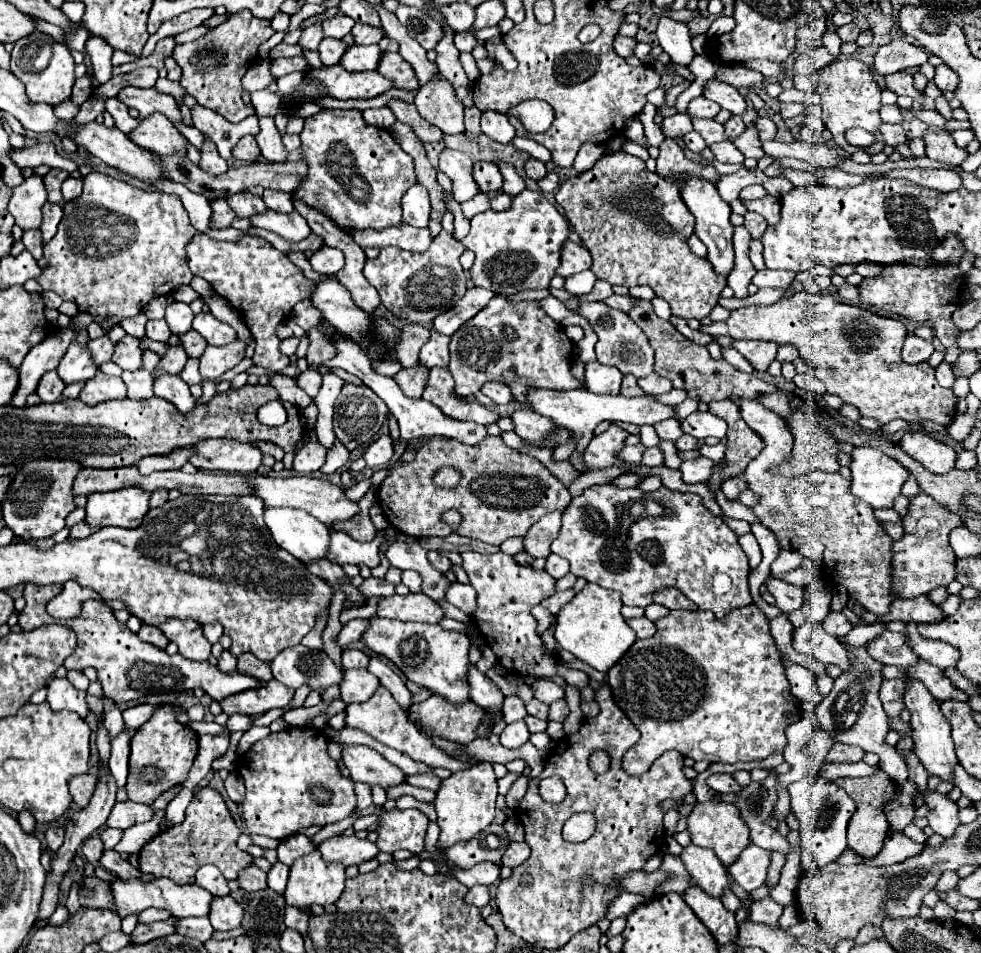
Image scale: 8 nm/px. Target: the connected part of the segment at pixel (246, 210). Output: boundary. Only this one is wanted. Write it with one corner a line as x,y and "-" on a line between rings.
237,192
237,194
233,194
233,196
229,196
227,198
227,204
235,210
235,214
237,216
241,216
241,218
249,218
249,216
253,216
253,214
257,214
257,212
265,212
267,208
265,208
265,202
261,200
261,196
253,196
251,192

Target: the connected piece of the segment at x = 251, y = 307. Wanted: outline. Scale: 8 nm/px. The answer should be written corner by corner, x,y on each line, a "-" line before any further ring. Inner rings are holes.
195,234
191,242
185,246
187,266
193,276
201,276
207,280
215,294
225,298
233,310
241,314
247,328
255,334
255,354
253,362
257,366
281,372
289,366
289,358
279,352
279,338
275,336
275,328
289,318
293,306
313,294
313,282
307,280
285,254
277,252
265,238
259,236
241,236
233,242
213,240
207,234

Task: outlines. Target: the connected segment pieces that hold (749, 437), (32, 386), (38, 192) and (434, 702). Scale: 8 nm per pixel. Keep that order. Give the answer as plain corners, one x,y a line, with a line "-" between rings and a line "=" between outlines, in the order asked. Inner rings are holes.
731,398
711,402
709,412
717,414
719,418
723,418
729,424
721,480
741,476
745,472
747,464
759,456
759,452
763,450
765,444
763,444
761,436
745,424
745,420
741,418
739,406
=
79,314
77,318
73,318
73,322
77,326
77,332
73,328
59,328
47,340
43,340
41,344
33,346
29,350
29,354
25,356
25,360
23,360
23,364
19,368
19,386
17,386
17,392
13,394
13,398
9,402
11,406
17,406
17,408
25,406
25,398
37,390
37,384
39,384
39,380
43,378
45,372
57,368
65,348
73,340
77,340
79,344
89,342
87,324
94,322
93,316
=
39,174
29,176
23,184
19,184
9,200
9,212
15,218
15,224
25,228
41,226
41,206
47,202
47,190
43,186
43,178
=
437,694
421,704
415,704
413,712
409,712
409,718
421,728
421,732
437,732
439,736
447,736
449,740
461,744
469,744
475,740
483,716
485,710
471,700
463,704
453,704

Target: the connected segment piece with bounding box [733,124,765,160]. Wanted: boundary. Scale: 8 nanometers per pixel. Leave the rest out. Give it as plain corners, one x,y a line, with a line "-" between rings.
749,124
747,130
733,142
735,148
745,156
745,158
761,158
765,156
763,148
761,148
761,140
759,140
759,134
755,130
755,124

